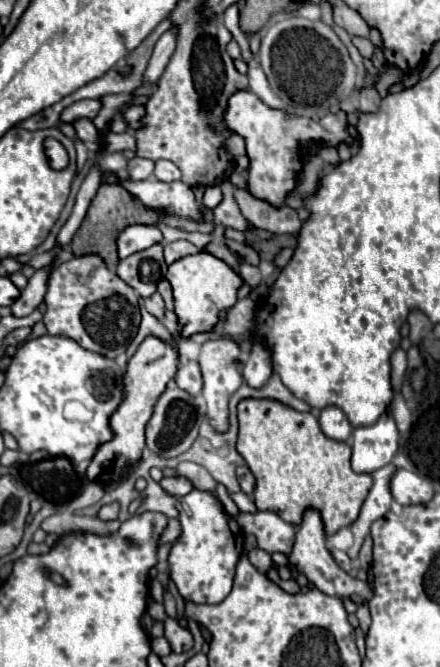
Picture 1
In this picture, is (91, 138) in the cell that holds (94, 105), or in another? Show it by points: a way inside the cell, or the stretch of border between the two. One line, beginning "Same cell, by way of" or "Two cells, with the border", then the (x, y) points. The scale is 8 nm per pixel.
Two cells, with the border (73, 125), (73, 122), (75, 122), (75, 120), (80, 120), (81, 118), (92, 120)

